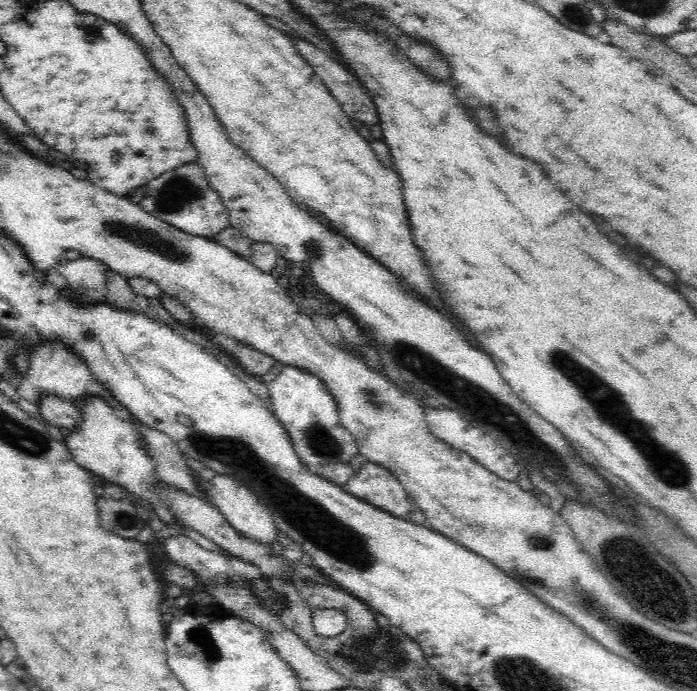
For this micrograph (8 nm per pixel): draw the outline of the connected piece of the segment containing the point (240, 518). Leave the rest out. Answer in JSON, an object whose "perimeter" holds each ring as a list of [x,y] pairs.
{"perimeter":[[[217,474],[211,479],[212,488],[204,492],[206,499],[214,505],[225,517],[232,528],[240,534],[271,545],[277,540],[277,526],[273,523],[270,509],[258,499],[258,495],[242,483],[240,479],[228,474]]]}

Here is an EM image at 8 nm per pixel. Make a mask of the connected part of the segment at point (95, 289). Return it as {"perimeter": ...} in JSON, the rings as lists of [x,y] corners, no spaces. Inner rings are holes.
{"perimeter":[[[84,256],[56,266],[56,270],[66,278],[67,288],[73,290],[74,295],[78,295],[78,299],[88,305],[108,302],[106,286],[108,269],[109,267],[102,261]]]}

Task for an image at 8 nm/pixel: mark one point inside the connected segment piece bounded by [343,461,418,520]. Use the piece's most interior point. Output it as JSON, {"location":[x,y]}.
{"location":[373,483]}

